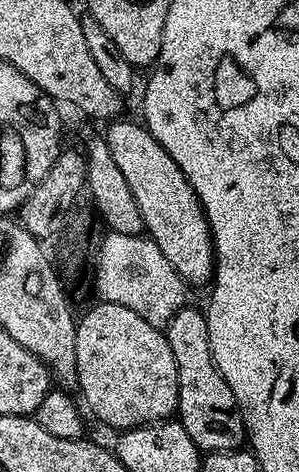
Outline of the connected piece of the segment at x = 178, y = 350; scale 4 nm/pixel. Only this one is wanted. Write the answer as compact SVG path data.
M193 308L176 312L176 316L172 316L172 320L166 323L164 333L168 348L172 348L172 356L176 360L176 418L181 422L184 432L188 432L188 436L192 436L192 444L196 444L199 451L206 454L239 449L246 442L246 429L238 411L236 396L232 396L232 388L228 388L224 376L220 376L214 363L205 313Z

